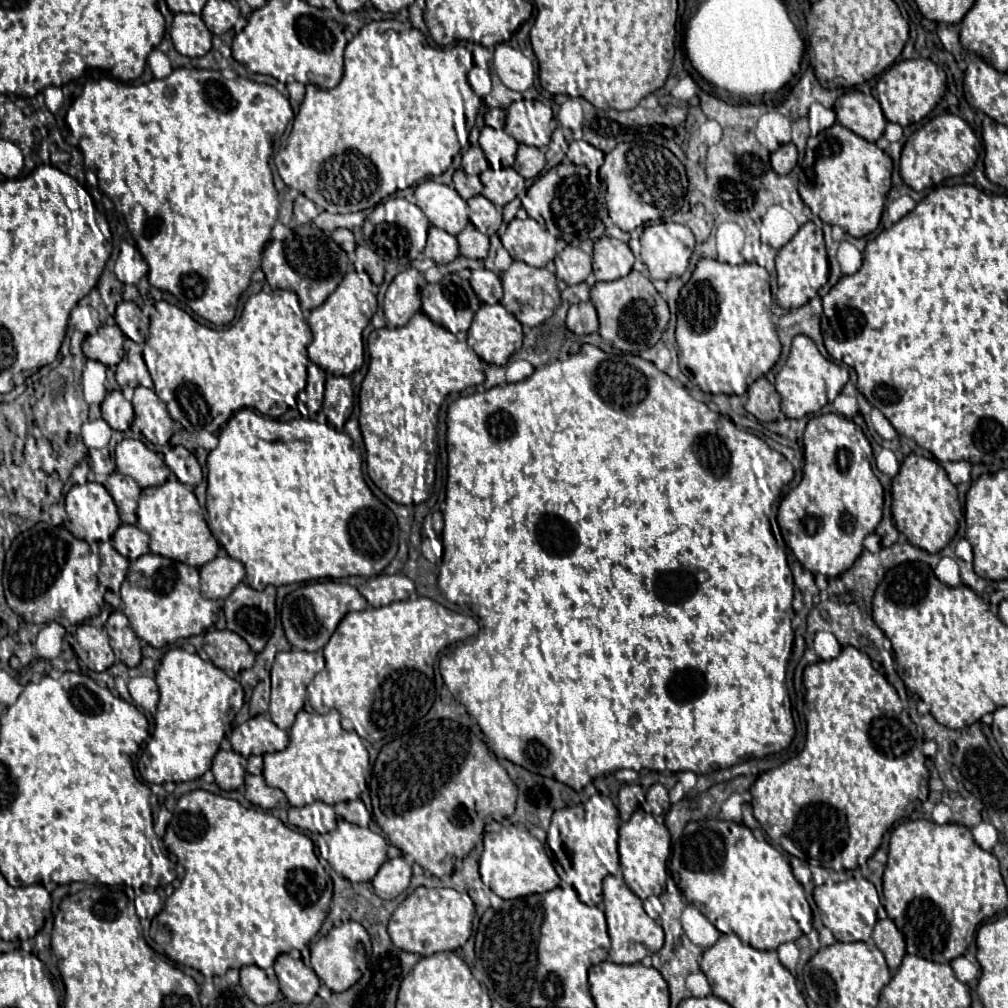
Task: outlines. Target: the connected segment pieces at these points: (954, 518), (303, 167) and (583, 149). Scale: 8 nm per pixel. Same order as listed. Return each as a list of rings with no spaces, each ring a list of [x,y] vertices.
[[[910,454],[900,466],[900,472],[892,478],[892,516],[896,528],[918,548],[926,552],[942,550],[958,528],[960,502],[956,486],[948,480],[946,470],[932,458],[922,454]]]
[[[380,20],[380,22],[370,22],[366,24],[346,46],[344,50],[344,76],[340,84],[332,90],[312,90],[312,84],[306,86],[306,96],[300,104],[300,110],[294,118],[292,134],[286,140],[284,150],[280,150],[274,156],[274,164],[278,168],[280,178],[288,188],[294,188],[308,196],[318,208],[326,212],[338,212],[338,214],[348,214],[348,212],[358,212],[366,208],[374,208],[382,198],[394,194],[400,188],[408,188],[428,176],[438,176],[448,170],[452,164],[452,158],[469,145],[469,128],[467,125],[474,125],[481,107],[481,99],[474,93],[468,83],[467,74],[473,67],[472,53],[462,45],[455,45],[452,50],[434,48],[426,42],[424,34],[416,28],[408,28],[404,22],[398,20]]]
[[[576,140],[570,144],[568,148],[568,158],[574,162],[574,164],[584,164],[588,166],[590,170],[598,170],[600,164],[604,162],[604,152],[590,146],[588,142],[584,140]]]

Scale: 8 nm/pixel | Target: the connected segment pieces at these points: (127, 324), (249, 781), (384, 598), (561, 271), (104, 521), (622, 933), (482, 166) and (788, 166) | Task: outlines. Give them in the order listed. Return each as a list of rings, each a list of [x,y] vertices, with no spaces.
[[[120,302],[114,318],[116,318],[116,324],[120,326],[120,330],[124,332],[124,336],[128,336],[130,340],[134,340],[138,344],[142,344],[146,340],[149,317],[143,314],[134,302]]]
[[[248,774],[246,776],[246,792],[244,792],[246,800],[250,800],[252,804],[264,808],[264,810],[272,810],[278,806],[278,802],[284,798],[284,794],[278,788],[270,788],[266,786],[262,776],[254,776]]]
[[[378,574],[368,578],[358,590],[372,606],[388,606],[396,600],[408,600],[416,592],[416,586],[404,574]]]
[[[566,246],[556,258],[556,276],[566,284],[580,284],[592,272],[592,258],[578,246]]]
[[[98,482],[76,484],[66,494],[70,532],[86,542],[108,542],[120,526],[118,510],[108,490]]]
[[[612,874],[606,876],[602,884],[602,892],[604,892],[604,914],[608,920],[608,934],[612,940],[610,960],[616,964],[636,964],[644,956],[658,952],[664,944],[662,926],[644,912],[642,900],[624,884],[622,876],[612,876]]]
[[[471,146],[462,154],[462,168],[469,175],[479,175],[488,168],[488,161],[479,146]]]
[[[790,142],[790,144],[782,144],[776,152],[772,152],[772,168],[774,172],[778,174],[788,174],[796,162],[798,162],[798,150],[796,146]]]

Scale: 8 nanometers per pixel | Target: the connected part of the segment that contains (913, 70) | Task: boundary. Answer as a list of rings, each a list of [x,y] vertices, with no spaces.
[[[930,58],[900,60],[882,74],[876,90],[878,90],[878,102],[882,106],[886,120],[896,122],[900,126],[910,126],[926,118],[930,110],[938,104],[938,100],[946,90],[946,74]]]

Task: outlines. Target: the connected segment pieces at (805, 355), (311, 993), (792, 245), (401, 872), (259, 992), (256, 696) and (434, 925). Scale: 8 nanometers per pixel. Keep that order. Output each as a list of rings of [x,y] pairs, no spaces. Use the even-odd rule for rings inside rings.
[[[800,334],[792,342],[790,356],[784,368],[776,374],[776,390],[782,396],[782,412],[788,418],[804,418],[808,414],[816,414],[820,408],[834,402],[834,398],[840,394],[846,382],[848,382],[846,366],[824,358],[816,344],[808,336]]]
[[[280,954],[274,962],[274,970],[280,982],[280,992],[288,1002],[310,1004],[320,988],[320,980],[312,968],[302,960],[294,960],[290,954]]]
[[[806,222],[804,226],[800,226],[796,236],[780,248],[776,256],[776,272],[780,286],[776,300],[784,310],[798,308],[810,302],[818,294],[818,290],[828,282],[828,256],[824,248],[822,228],[818,228],[814,222]]]
[[[404,856],[390,858],[380,866],[378,874],[372,880],[374,892],[382,900],[392,900],[408,888],[410,876],[412,876],[412,868],[406,864]]]
[[[244,966],[240,970],[240,986],[244,988],[246,996],[258,1006],[272,1004],[278,996],[278,986],[272,984],[266,972],[256,966]]]
[[[265,678],[258,682],[258,686],[254,688],[254,694],[252,694],[249,701],[249,713],[251,717],[256,716],[256,714],[262,714],[262,712],[268,710],[268,704],[270,704],[270,690],[270,678]]]
[[[416,888],[390,916],[388,934],[396,948],[404,952],[414,952],[430,956],[434,952],[456,950],[466,944],[472,932],[474,902],[466,892],[454,888]]]

